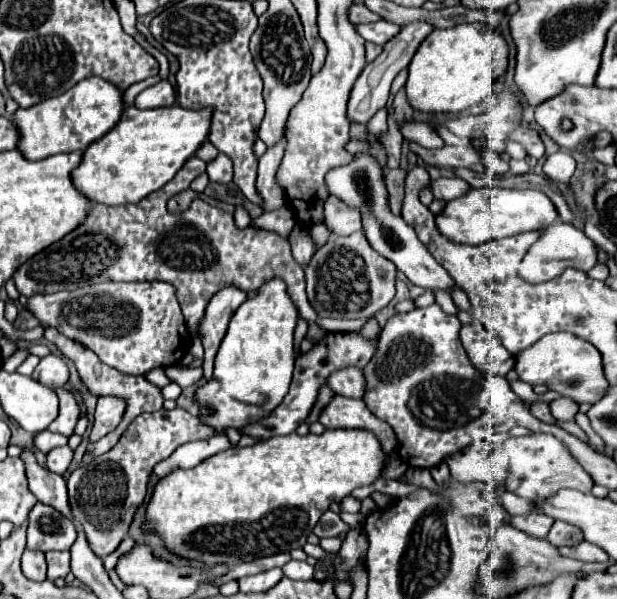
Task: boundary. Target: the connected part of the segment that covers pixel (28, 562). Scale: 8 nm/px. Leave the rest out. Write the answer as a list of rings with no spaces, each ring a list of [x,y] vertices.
[[[25,551],[21,559],[21,571],[31,581],[45,581],[47,579],[47,563],[45,553],[39,551]]]

